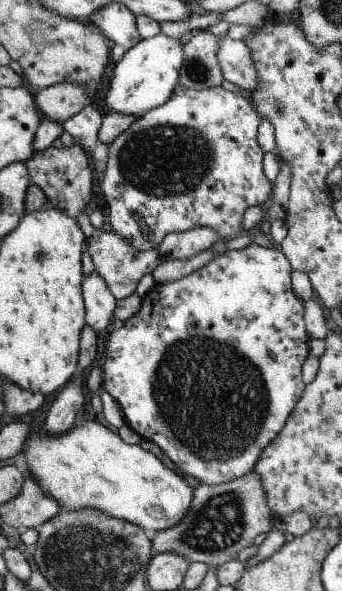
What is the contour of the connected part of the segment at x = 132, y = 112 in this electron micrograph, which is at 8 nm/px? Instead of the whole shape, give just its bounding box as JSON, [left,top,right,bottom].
[104,33,183,119]

